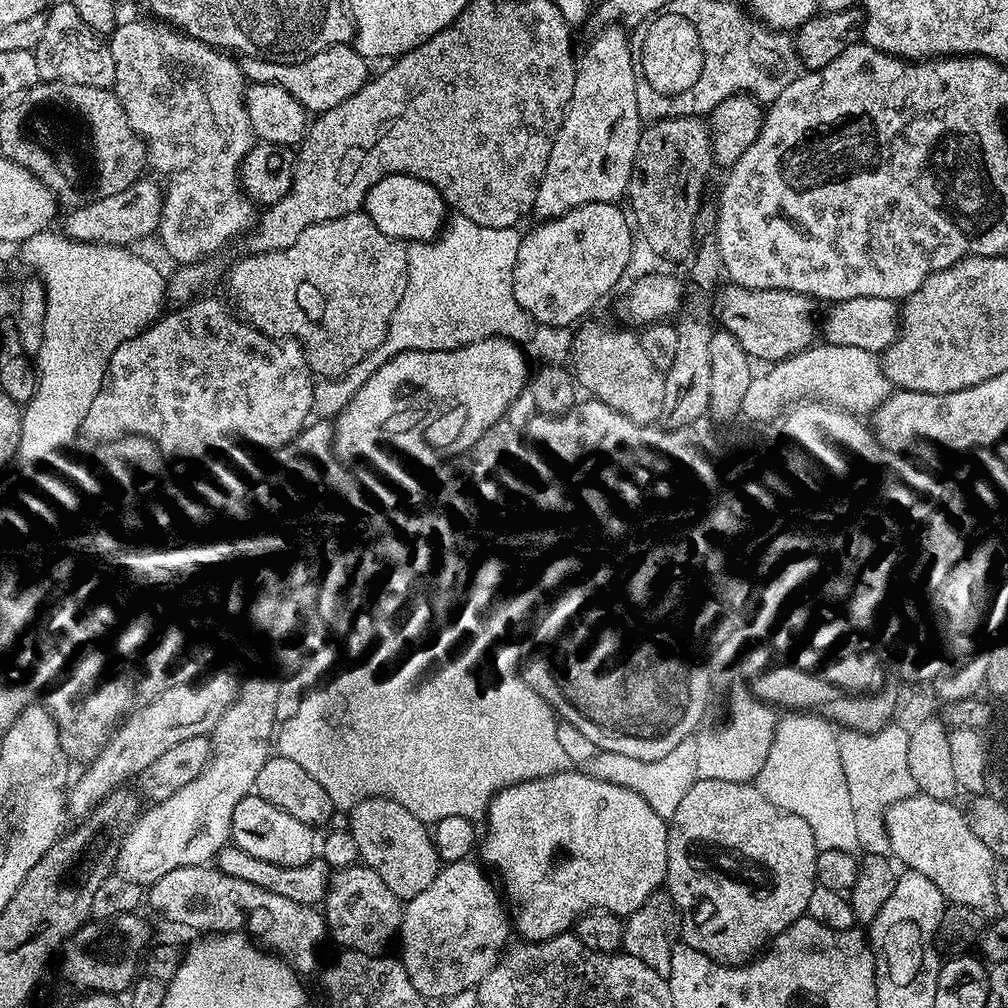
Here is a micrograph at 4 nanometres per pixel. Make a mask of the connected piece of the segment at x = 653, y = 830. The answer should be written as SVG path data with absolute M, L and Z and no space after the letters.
M565 770L555 772L552 776L542 776L539 780L527 780L521 784L512 784L509 788L503 788L492 797L488 804L486 821L488 820L488 833L483 833L482 839L478 844L478 856L489 869L501 868L504 876L513 884L520 888L527 878L528 872L520 864L532 864L532 905L528 905L528 900L520 896L516 904L520 909L514 912L514 928L521 932L523 939L528 942L538 940L549 940L555 936L563 936L575 925L576 921L584 915L585 912L593 911L594 906L602 906L603 911L614 912L621 918L627 918L633 912L645 907L653 899L652 891L656 887L665 883L668 874L668 824L663 820L647 802L640 797L638 793L629 788L623 788L617 784L611 784L605 780L600 780L595 774L584 773L584 770Z

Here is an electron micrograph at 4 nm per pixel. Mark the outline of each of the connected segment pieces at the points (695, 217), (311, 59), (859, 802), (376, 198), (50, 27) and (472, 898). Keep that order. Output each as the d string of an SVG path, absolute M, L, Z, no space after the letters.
M675 116L654 120L641 131L640 141L637 142L635 171L626 196L628 200L632 199L630 212L634 217L635 231L654 255L665 256L668 260L686 259L685 261L693 255L697 247L696 228L698 229L702 207L701 180L704 178L704 169L710 170L713 166L712 136L708 132L707 123L699 116Z
M335 44L300 61L270 61L261 57L243 57L241 72L249 83L281 86L314 114L333 109L352 97L370 78L369 61L347 44Z
M899 722L888 724L882 730L872 733L848 729L837 731L838 753L852 798L859 847L867 855L891 855L892 847L884 816L890 806L917 793L908 764L909 736L910 733Z
M387 176L371 188L362 205L363 211L382 230L401 242L423 242L435 239L445 223L446 201L432 184L413 176Z
M67 2L53 3L47 9L46 28L38 46L34 49L41 81L50 84L73 84L111 89L114 85L114 58L111 47L97 32L90 30L82 18L78 18L74 6Z
M472 858L444 864L434 882L430 882L430 886L422 890L422 894L403 905L398 937L398 948L400 944L401 952L399 955L414 990L418 990L418 994L429 1001L443 1002L450 996L475 989L481 978L501 959L509 943L510 916L509 913L508 916L504 913L504 904L487 874L489 875Z

